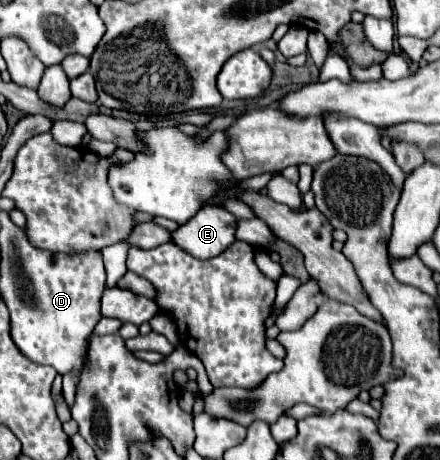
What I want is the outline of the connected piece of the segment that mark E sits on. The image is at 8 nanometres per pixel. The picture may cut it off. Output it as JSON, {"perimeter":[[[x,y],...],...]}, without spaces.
{"perimeter":[[[204,206],[190,222],[182,224],[172,240],[188,250],[194,258],[208,260],[234,242],[234,226],[238,218],[220,206]]]}

